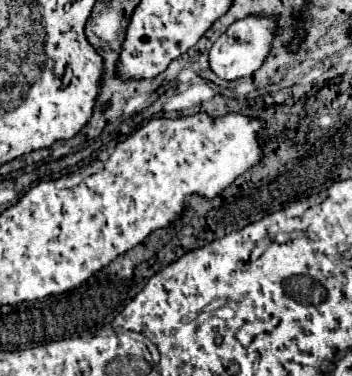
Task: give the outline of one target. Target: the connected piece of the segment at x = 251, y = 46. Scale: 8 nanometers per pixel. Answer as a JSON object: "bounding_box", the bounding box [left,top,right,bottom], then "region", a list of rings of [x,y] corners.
{"bounding_box":[210,16,274,80],"region":[[[248,16],[244,20],[238,20],[234,22],[212,46],[210,50],[210,68],[212,72],[222,78],[222,80],[238,80],[238,78],[244,78],[244,76],[250,76],[254,74],[266,54],[268,54],[268,46],[272,42],[272,30],[274,30],[274,22],[264,18],[264,20],[256,20],[254,16]]]}

